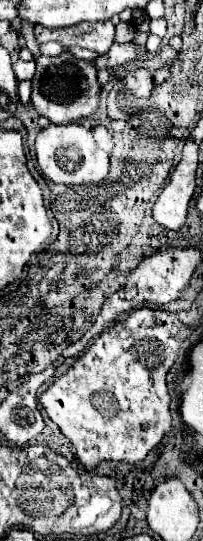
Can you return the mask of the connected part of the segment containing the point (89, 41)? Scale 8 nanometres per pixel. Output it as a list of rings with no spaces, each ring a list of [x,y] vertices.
[[[99,20],[95,24],[83,22],[71,28],[55,28],[55,30],[37,24],[34,27],[34,35],[37,38],[37,44],[53,40],[53,42],[59,42],[63,48],[81,46],[101,56],[101,54],[107,54],[113,44],[115,26],[111,20]]]

